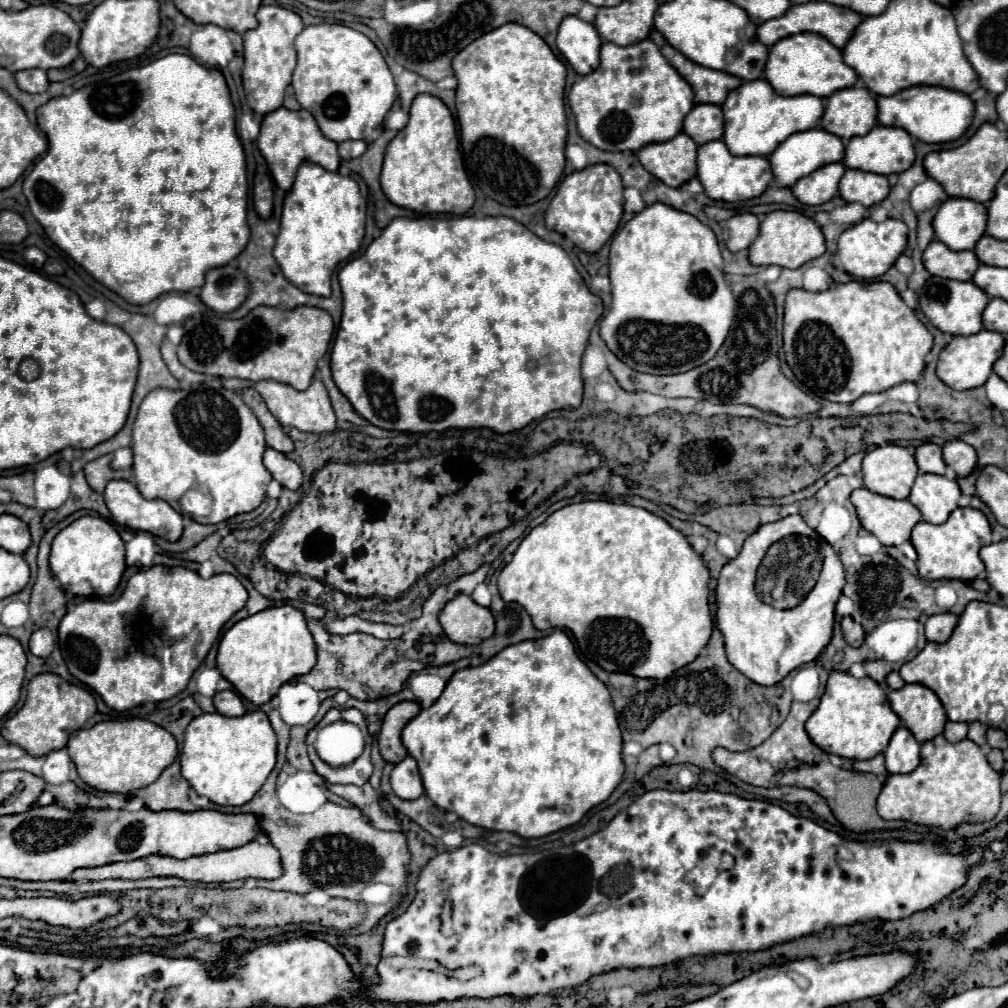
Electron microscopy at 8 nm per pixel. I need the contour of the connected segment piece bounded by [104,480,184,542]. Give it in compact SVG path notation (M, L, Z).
M112 480L112 482L108 482L108 486L104 490L104 500L106 500L106 506L112 512L114 520L120 526L128 526L132 530L144 530L144 532L150 532L154 536L166 538L170 542L176 542L182 536L182 530L184 530L182 516L164 500L146 500L136 490L136 486L132 482L128 482L128 480Z

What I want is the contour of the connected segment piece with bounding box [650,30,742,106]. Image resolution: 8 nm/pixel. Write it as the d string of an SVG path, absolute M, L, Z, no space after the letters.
M658 30L650 32L650 40L656 42L660 52L664 54L664 58L692 86L694 96L696 96L694 98L696 104L718 104L720 106L720 104L724 104L726 96L742 84L742 80L736 76L730 76L730 74L718 72L718 70L710 70L710 68L690 62L676 48L668 46L666 38Z

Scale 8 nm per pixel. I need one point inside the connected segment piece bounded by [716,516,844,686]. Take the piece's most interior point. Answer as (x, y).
(765, 644)

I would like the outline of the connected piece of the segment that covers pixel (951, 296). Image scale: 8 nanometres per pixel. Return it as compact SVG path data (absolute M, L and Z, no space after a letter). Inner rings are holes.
M932 276L924 288L920 290L920 308L926 318L942 332L970 336L982 330L982 312L988 304L988 296L980 290L974 282L960 282L960 280L944 280Z

